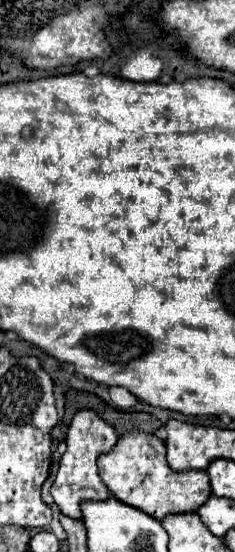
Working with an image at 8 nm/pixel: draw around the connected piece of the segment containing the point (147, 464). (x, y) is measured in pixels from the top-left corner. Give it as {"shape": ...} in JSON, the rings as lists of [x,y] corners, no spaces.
{"shape":[[[130,433],[118,439],[116,449],[100,457],[100,477],[112,495],[146,515],[158,519],[160,523],[172,513],[196,513],[210,497],[210,477],[206,471],[184,471],[172,473],[166,463],[166,447],[156,435]]]}

